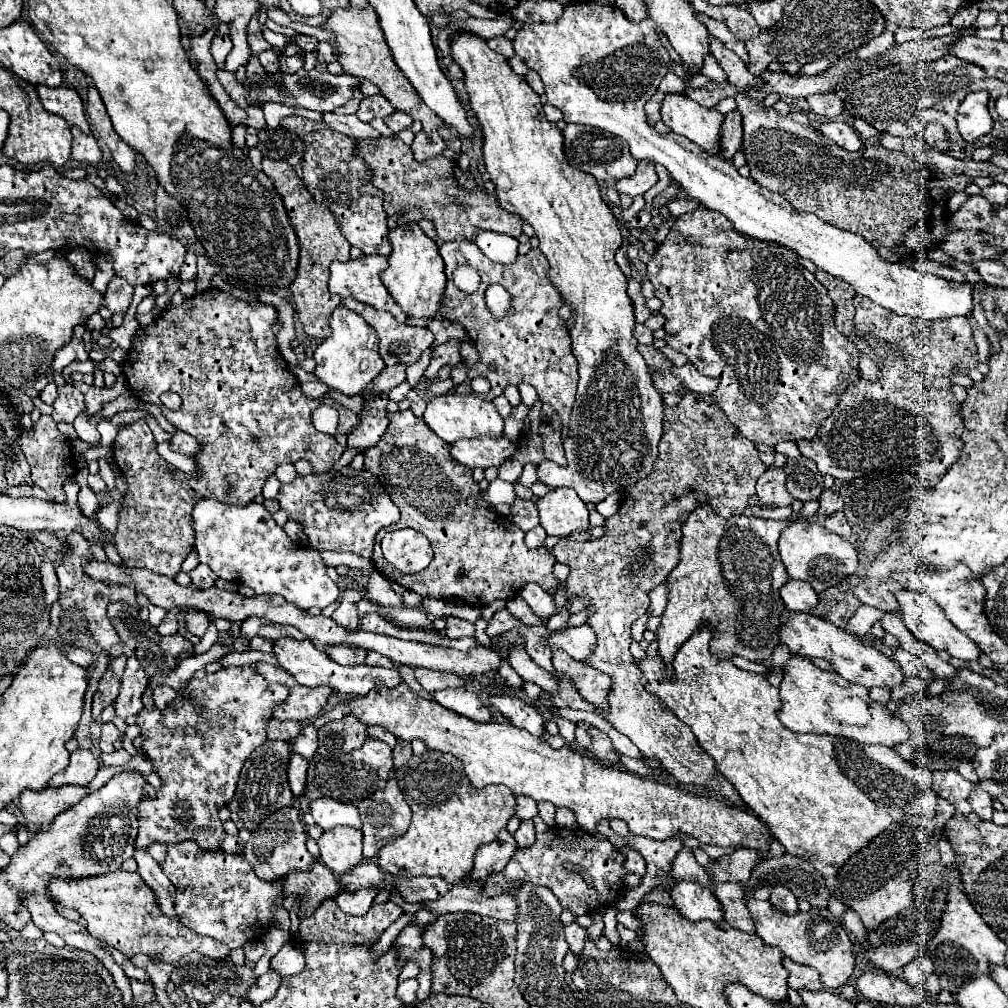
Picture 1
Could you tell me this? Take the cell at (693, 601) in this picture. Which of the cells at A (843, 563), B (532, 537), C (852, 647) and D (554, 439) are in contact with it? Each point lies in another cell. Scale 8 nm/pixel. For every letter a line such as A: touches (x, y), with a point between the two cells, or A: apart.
A: touches (778, 551)
B: apart
C: touches (779, 624)
D: apart

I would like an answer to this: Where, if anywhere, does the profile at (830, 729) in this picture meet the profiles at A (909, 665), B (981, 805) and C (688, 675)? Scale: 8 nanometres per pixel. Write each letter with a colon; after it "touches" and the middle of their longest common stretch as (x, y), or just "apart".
A: apart
B: apart
C: touches (822, 734)

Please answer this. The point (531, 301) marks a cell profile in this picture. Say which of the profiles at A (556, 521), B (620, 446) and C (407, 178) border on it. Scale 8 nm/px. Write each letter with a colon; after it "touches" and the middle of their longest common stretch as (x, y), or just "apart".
A: apart
B: touches (577, 381)
C: touches (457, 239)

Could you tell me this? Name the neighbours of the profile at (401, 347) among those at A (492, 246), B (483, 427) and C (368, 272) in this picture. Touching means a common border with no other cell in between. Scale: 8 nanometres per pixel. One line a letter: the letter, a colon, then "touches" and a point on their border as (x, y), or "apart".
A: apart
B: apart
C: touches (396, 318)

